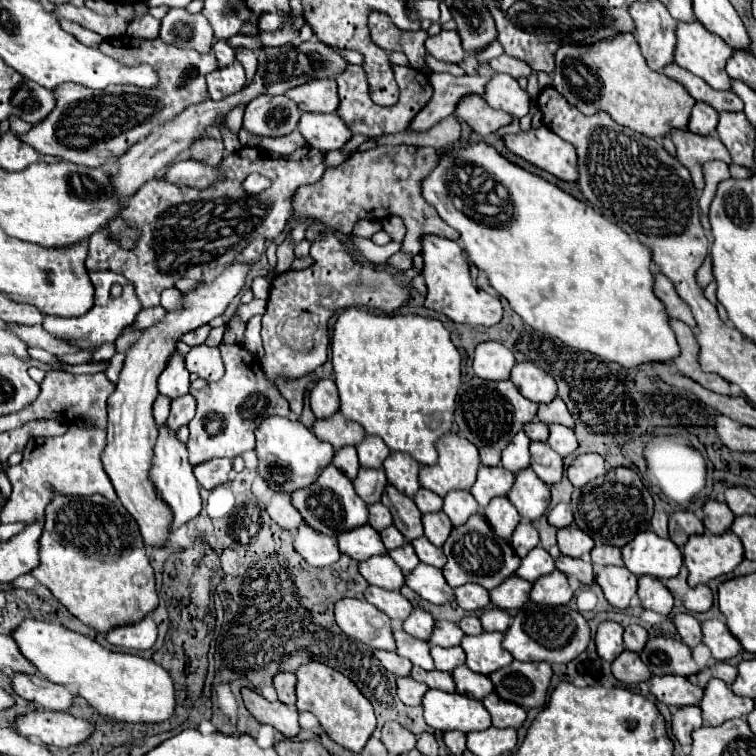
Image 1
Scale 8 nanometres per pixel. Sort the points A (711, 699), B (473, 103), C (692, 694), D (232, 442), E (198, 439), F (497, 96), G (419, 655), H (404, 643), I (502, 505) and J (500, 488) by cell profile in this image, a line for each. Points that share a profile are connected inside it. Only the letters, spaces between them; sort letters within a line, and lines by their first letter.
A
B
C
D E
F
G H
I
J

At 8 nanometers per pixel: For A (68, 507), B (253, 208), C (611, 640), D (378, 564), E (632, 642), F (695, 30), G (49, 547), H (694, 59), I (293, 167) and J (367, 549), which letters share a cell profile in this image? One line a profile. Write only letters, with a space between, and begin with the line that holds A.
A G
B I
C
D
E
F H
J

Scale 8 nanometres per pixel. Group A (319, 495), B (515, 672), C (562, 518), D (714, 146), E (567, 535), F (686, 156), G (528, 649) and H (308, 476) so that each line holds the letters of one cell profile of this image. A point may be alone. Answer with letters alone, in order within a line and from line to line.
A
B
C
D F
E
G
H

